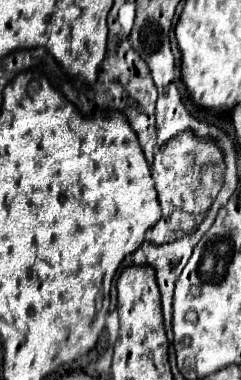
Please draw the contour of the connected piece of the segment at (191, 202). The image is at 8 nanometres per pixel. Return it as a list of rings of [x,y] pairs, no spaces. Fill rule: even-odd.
[[[182,132],[156,150],[152,178],[158,192],[158,202],[162,206],[162,218],[154,228],[148,230],[146,240],[154,244],[174,242],[192,234],[206,218],[224,182],[224,156],[212,140],[200,140],[192,132]]]

